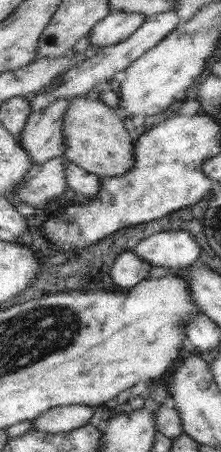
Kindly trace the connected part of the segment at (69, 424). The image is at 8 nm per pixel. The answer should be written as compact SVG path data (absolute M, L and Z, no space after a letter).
M86 405L57 406L32 421L32 429L46 433L68 432L89 424L93 414L93 409Z

